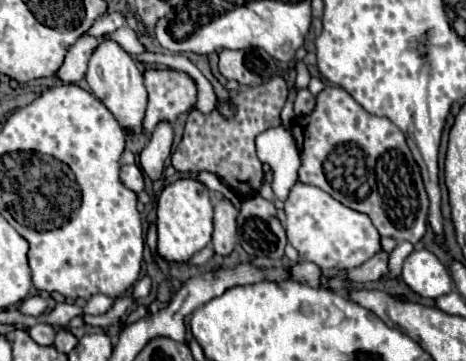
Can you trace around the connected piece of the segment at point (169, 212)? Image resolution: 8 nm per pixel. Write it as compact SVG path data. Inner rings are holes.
M178 179L164 187L158 197L158 255L166 261L188 261L210 243L213 207L208 189L196 179Z

